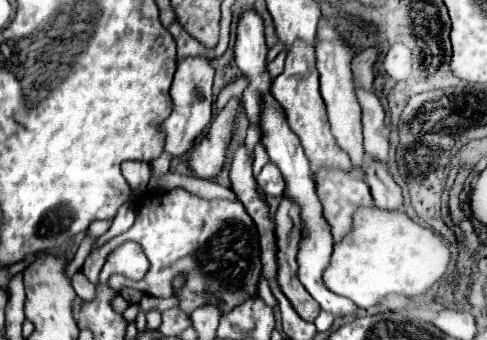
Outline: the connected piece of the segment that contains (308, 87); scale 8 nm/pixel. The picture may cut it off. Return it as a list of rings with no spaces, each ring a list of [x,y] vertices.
[[[306,42],[292,44],[292,50],[288,50],[284,72],[278,78],[274,78],[274,82],[272,82],[272,96],[284,108],[290,130],[300,138],[304,152],[312,164],[312,174],[320,166],[338,166],[346,172],[352,172],[348,154],[340,150],[340,146],[336,144],[332,132],[330,132],[330,124],[326,118],[326,106],[318,92],[318,70],[316,70],[314,46],[308,46]]]

